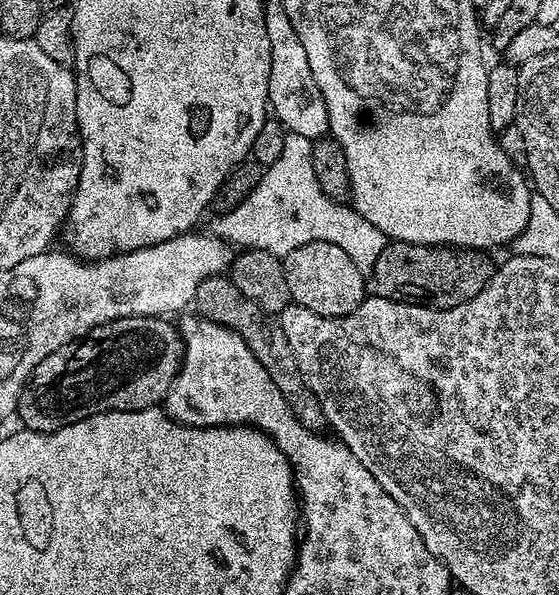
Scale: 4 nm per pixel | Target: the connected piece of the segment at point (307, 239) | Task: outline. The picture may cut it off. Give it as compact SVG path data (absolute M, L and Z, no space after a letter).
M288 132L281 160L264 169L257 188L253 188L237 208L218 215L213 233L232 247L264 250L281 259L293 252L293 248L301 248L301 244L337 244L349 252L349 260L366 276L371 273L373 264L377 264L377 256L381 256L389 239L350 205L334 202L321 192L317 172L313 172L311 143L312 139Z

